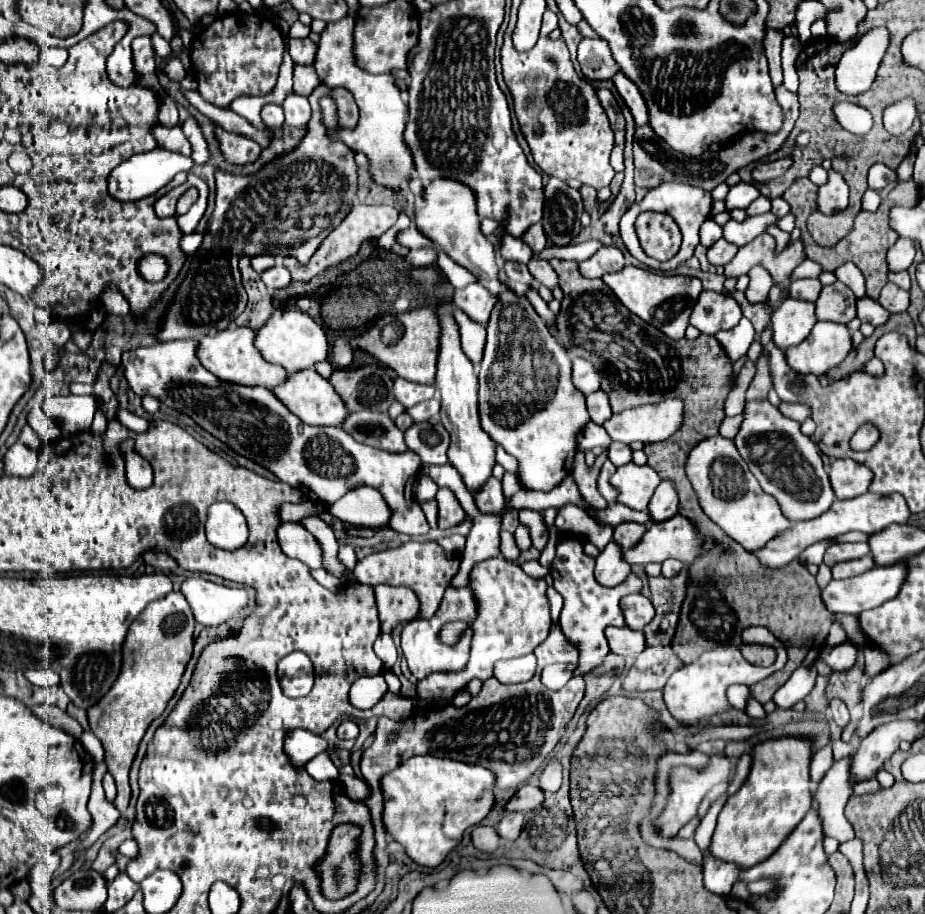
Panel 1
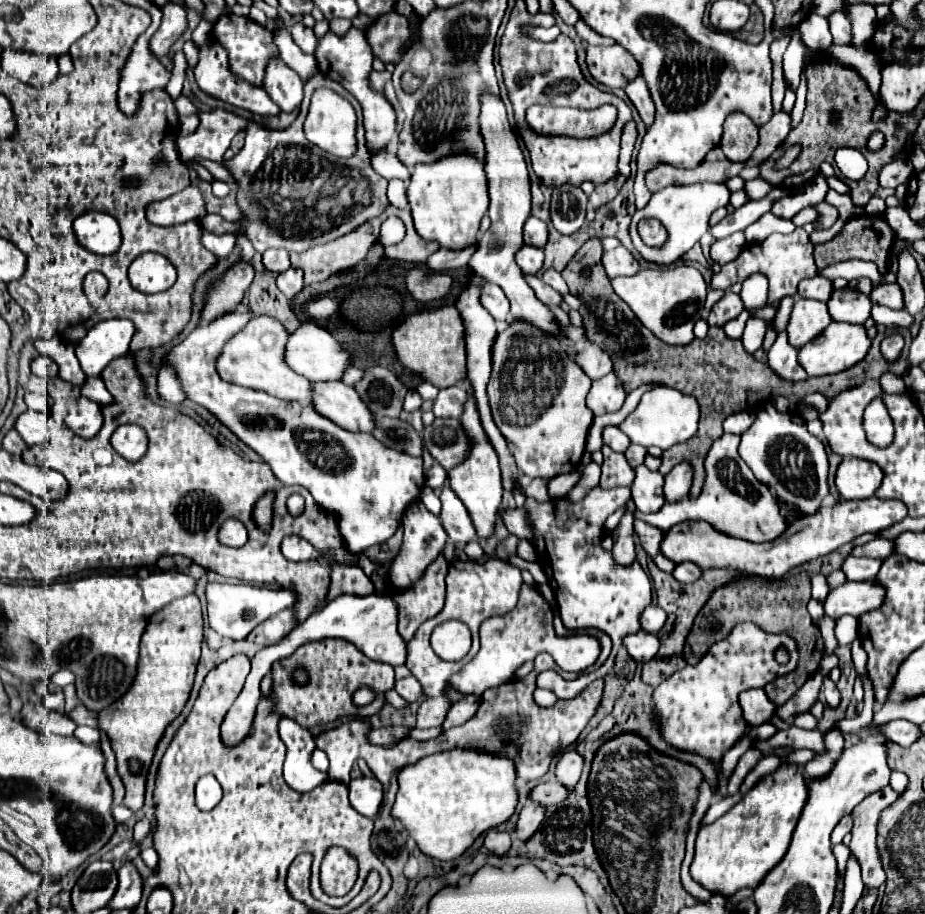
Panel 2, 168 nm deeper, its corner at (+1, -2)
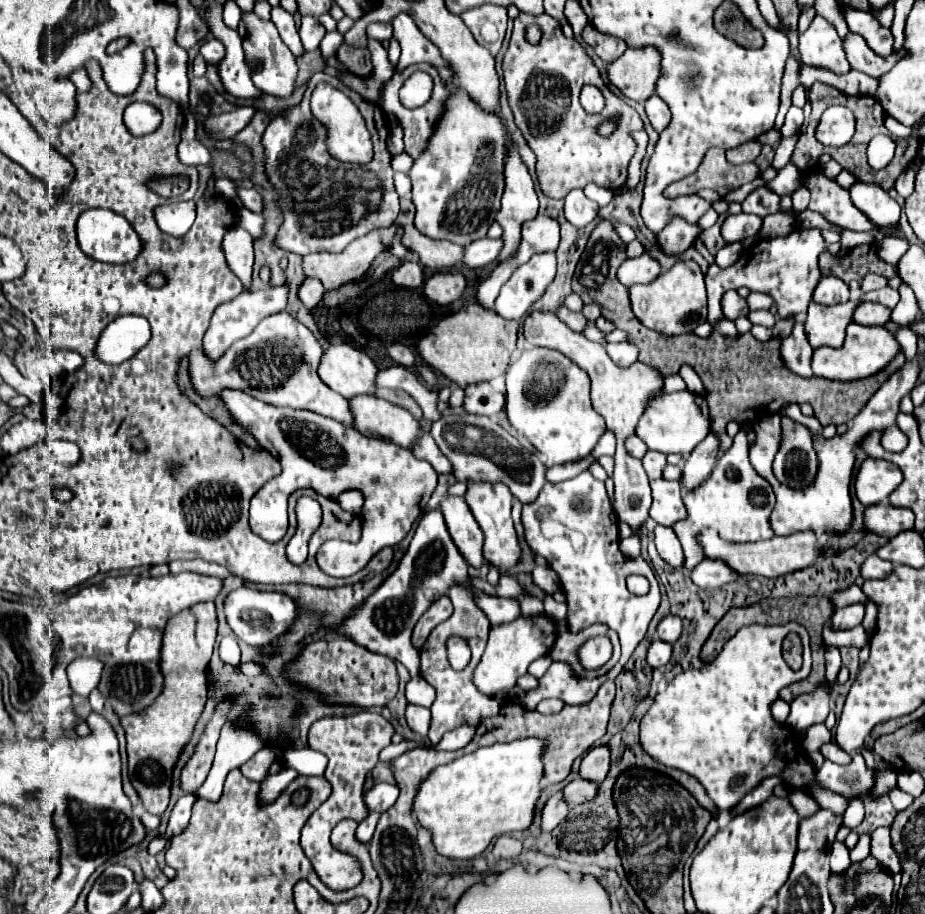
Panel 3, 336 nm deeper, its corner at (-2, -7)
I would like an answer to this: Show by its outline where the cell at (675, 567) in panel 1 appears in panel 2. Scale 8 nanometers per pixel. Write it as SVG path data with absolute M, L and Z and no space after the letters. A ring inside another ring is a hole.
M678 563L678 567L674 569L674 577L682 583L694 583L698 581L702 575L702 569L696 563Z

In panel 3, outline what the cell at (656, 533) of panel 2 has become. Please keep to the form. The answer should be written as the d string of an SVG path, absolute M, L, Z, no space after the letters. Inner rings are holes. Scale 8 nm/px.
M655 526L653 534L655 534L655 546L657 546L659 556L667 564L671 564L675 568L683 568L683 550L681 550L681 544L679 544L675 532L667 526Z

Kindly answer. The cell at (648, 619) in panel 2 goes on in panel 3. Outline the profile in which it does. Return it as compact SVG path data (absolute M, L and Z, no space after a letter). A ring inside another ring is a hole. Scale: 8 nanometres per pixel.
M667 614L665 618L661 618L661 622L657 624L657 636L673 644L681 636L681 618L673 614Z

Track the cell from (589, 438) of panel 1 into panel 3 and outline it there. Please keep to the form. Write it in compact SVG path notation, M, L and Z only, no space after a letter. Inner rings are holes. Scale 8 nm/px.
M631 436L629 440L625 440L625 450L627 450L633 458L641 458L641 456L647 452L647 446L645 446L637 436Z

